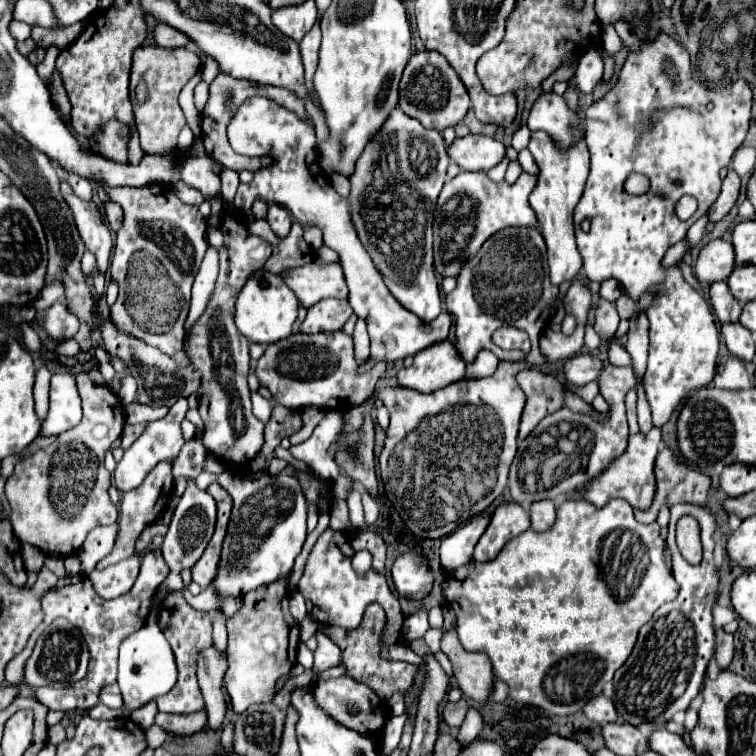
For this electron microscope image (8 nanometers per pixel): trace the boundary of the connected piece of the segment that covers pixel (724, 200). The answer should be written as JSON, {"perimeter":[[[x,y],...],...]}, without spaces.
{"perimeter":[[[730,170],[722,182],[722,192],[720,192],[718,200],[710,206],[710,220],[712,222],[722,220],[736,204],[738,194],[740,194],[740,176],[734,170]]]}

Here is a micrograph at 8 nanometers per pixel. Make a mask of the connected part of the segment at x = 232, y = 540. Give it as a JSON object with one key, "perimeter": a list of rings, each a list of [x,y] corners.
{"perimeter":[[[224,470],[222,476],[203,471],[193,480],[202,490],[216,481],[234,498],[230,528],[222,548],[222,564],[214,580],[218,592],[224,596],[242,596],[254,588],[272,584],[282,576],[288,578],[294,558],[300,554],[306,540],[308,504],[298,478],[284,470],[278,476],[264,474],[250,480],[236,472]]]}

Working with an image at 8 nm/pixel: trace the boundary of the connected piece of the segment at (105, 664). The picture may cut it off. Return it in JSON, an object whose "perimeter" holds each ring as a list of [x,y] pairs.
{"perimeter":[[[150,548],[148,554],[142,558],[142,568],[138,574],[136,584],[132,586],[132,590],[120,598],[114,600],[104,600],[96,594],[92,582],[86,576],[64,576],[58,580],[58,584],[54,588],[50,588],[48,592],[44,592],[42,596],[42,610],[44,610],[44,620],[42,624],[36,628],[36,634],[28,640],[26,648],[22,650],[22,654],[14,656],[8,666],[6,666],[6,680],[10,684],[20,684],[22,682],[22,666],[26,662],[26,658],[32,652],[32,644],[34,638],[38,636],[38,632],[42,628],[46,628],[54,618],[64,616],[68,618],[84,636],[88,650],[90,650],[90,666],[88,666],[88,674],[84,676],[84,680],[78,680],[74,686],[68,688],[32,688],[34,696],[46,704],[50,710],[90,710],[92,706],[98,704],[98,692],[106,686],[106,684],[114,684],[116,682],[116,664],[118,664],[118,646],[120,642],[130,636],[132,632],[140,630],[146,622],[148,616],[148,602],[152,600],[156,588],[166,580],[170,568],[162,558],[160,548]]]}

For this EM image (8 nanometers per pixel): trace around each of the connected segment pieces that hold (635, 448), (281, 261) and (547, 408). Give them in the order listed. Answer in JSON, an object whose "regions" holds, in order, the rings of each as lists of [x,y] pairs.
{"regions":[[[[654,428],[648,434],[640,432],[636,436],[630,436],[628,448],[624,450],[624,454],[614,458],[604,472],[600,472],[598,476],[590,478],[584,484],[582,498],[586,502],[594,504],[596,508],[602,508],[608,502],[608,498],[624,498],[634,508],[646,510],[650,506],[650,502],[652,502],[654,488],[656,488],[656,480],[654,480],[654,456],[658,456],[660,446],[662,446],[662,432],[660,432],[660,428]]],[[[254,220],[248,230],[252,236],[258,236],[272,246],[272,256],[264,264],[266,272],[280,274],[282,268],[298,268],[314,260],[314,250],[306,244],[302,226],[298,222],[292,224],[292,230],[286,238],[278,238],[266,220]]],[[[526,368],[518,372],[516,380],[526,394],[526,406],[524,406],[522,420],[520,420],[518,440],[524,440],[544,416],[560,410],[564,406],[566,392],[580,396],[588,404],[592,404],[594,396],[600,392],[598,382],[590,382],[578,388],[566,382],[558,382],[554,376],[542,374],[536,368]]]]}

